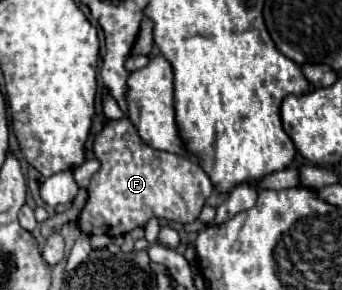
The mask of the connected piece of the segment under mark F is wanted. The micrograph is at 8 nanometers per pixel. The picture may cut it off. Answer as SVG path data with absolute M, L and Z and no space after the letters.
M129 118L111 120L103 128L103 132L95 138L93 150L95 150L97 160L101 162L101 170L91 178L91 184L87 188L89 200L85 204L85 210L81 210L79 214L79 228L87 234L119 236L119 234L131 232L137 226L145 226L145 222L153 216L187 224L199 218L205 200L213 192L213 182L197 160L189 156L179 156L173 152L151 148L149 144L141 140L141 136L137 134L137 128L131 124Z

